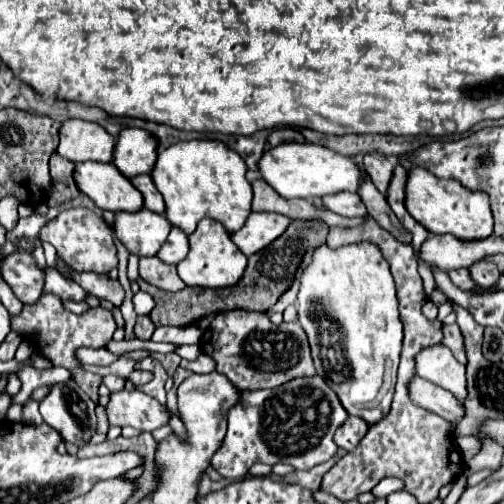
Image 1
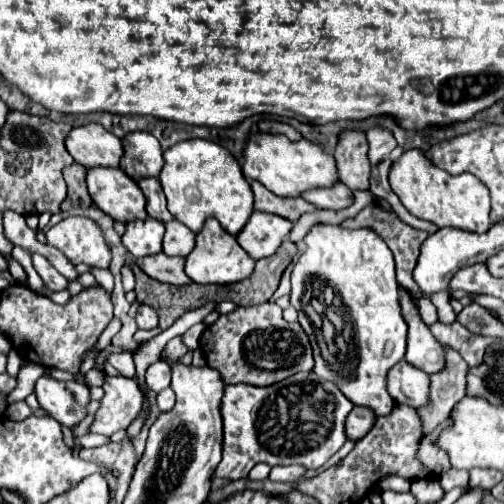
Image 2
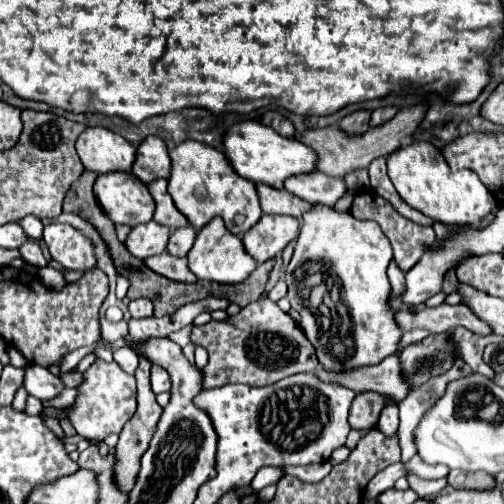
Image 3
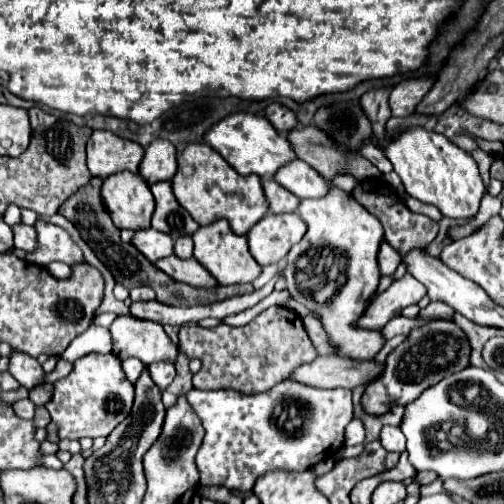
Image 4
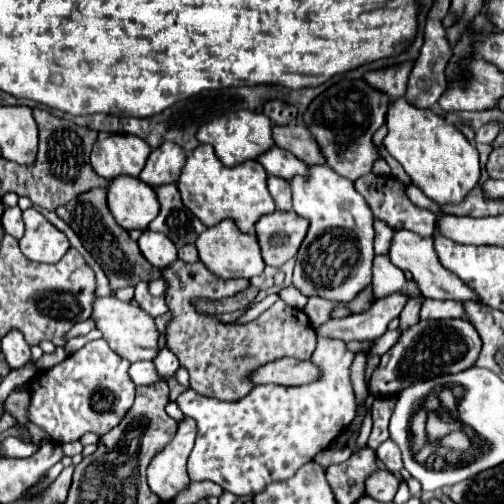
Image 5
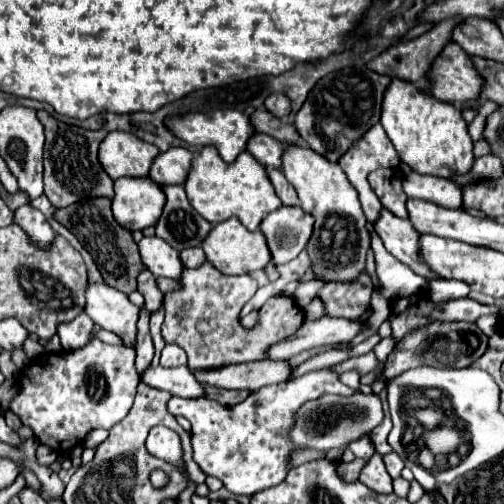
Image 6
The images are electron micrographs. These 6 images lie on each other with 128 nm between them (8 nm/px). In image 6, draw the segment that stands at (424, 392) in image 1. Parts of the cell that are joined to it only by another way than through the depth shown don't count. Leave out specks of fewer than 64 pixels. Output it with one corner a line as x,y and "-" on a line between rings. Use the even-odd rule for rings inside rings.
260,360
260,362
226,364
222,368
210,368
210,370
196,370
194,376
200,384
206,386
256,392
262,386
288,380
290,370
292,368
288,366
288,362

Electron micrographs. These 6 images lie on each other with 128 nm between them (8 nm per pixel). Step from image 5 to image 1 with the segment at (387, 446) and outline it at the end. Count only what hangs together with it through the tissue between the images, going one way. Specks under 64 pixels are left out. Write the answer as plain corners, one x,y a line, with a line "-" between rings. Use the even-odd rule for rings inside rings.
370,242
346,244
342,248
330,248
328,244
318,246
312,254
312,262
300,276
296,308
310,340
316,374
328,380
350,416
360,416
368,424
382,420
392,404
404,332
396,284
380,248
-
314,304
322,306
324,314
338,324
342,354
332,354
322,348
318,322
314,320

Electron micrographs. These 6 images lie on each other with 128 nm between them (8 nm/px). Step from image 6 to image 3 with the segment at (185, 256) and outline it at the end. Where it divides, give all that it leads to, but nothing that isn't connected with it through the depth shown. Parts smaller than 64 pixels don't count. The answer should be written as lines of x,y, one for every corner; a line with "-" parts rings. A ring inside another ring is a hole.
188,226
188,228
178,228
172,232
170,242
168,242
168,254
172,256
186,256
194,244
196,238
196,228

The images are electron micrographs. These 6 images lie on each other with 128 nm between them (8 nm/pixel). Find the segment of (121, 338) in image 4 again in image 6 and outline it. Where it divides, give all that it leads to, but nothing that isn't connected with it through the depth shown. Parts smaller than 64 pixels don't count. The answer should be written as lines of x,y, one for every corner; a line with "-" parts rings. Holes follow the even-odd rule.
90,282
86,288
86,314
96,326
116,332
126,346
134,346
140,308
128,296
106,282

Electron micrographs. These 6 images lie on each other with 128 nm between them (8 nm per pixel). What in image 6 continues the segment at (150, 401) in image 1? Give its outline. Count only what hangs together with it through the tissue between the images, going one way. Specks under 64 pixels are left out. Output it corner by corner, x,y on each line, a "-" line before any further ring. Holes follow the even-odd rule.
94,338
90,344
78,350
36,356
20,372
20,390
12,398
10,410
20,418
24,426
32,428
40,444
50,446
58,454
70,454
74,446
82,444
84,436
90,430
94,428
110,430
114,424
118,424
128,414
134,402
134,396
136,396
136,386
140,384
140,374
134,368
134,358
136,358
134,348
112,346
112,344
102,342
100,338

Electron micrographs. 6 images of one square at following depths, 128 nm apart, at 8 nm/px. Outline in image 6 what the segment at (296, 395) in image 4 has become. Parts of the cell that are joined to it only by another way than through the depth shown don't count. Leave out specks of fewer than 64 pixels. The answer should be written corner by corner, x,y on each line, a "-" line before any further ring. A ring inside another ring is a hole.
314,370
296,380
264,386
252,392
244,402
236,406
222,406
216,400
200,398
188,400
172,396
168,412
172,416
184,416
192,422
194,434
194,460
208,476
222,480
224,488
236,496
252,496
264,488
276,486
288,474
288,454
296,446
288,440
288,430
294,424
294,412
306,400
320,398
324,394
346,394
354,390
338,380
338,374
330,370

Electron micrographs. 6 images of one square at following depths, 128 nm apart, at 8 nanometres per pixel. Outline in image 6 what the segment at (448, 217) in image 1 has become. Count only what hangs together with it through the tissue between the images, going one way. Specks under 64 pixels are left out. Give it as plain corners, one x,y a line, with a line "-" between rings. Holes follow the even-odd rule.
392,78
382,102
380,124
392,140
398,156
418,174
432,174
450,178
452,174
464,174
472,168
472,138
466,130
462,112
448,102
440,102
414,82

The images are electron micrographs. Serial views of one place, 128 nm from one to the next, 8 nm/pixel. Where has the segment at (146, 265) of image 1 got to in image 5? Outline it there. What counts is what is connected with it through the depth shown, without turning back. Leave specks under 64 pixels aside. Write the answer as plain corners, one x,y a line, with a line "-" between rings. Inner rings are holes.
176,260
164,270
164,280
164,300
170,308
170,314
174,316
166,326
166,346
176,352
180,364
192,374
192,388
202,396
240,400
254,388
246,380
246,374
252,372
252,368
284,356
310,360
316,348
316,334
310,318
302,310
288,306
284,300
274,302
264,314
248,324
226,324
212,314
198,314
194,298
220,300
234,296
249,286
247,279
223,280
214,276
202,262
186,264

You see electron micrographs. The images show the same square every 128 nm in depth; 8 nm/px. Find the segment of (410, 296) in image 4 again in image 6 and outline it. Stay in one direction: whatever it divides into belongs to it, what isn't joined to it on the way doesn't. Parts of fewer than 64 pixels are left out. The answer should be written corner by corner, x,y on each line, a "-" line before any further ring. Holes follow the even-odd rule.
324,316
324,320
304,322
296,334
288,340
280,340
272,344
266,352
268,360
290,360
292,356
320,346
350,342
360,332
360,322
348,318
334,318

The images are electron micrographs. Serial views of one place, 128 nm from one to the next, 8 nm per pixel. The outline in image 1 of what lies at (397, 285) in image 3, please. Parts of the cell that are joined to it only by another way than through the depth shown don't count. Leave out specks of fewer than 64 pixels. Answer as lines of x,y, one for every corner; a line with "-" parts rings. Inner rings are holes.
432,344
416,354
416,374
450,390
460,404
466,399
464,370
464,364
460,364
444,344

